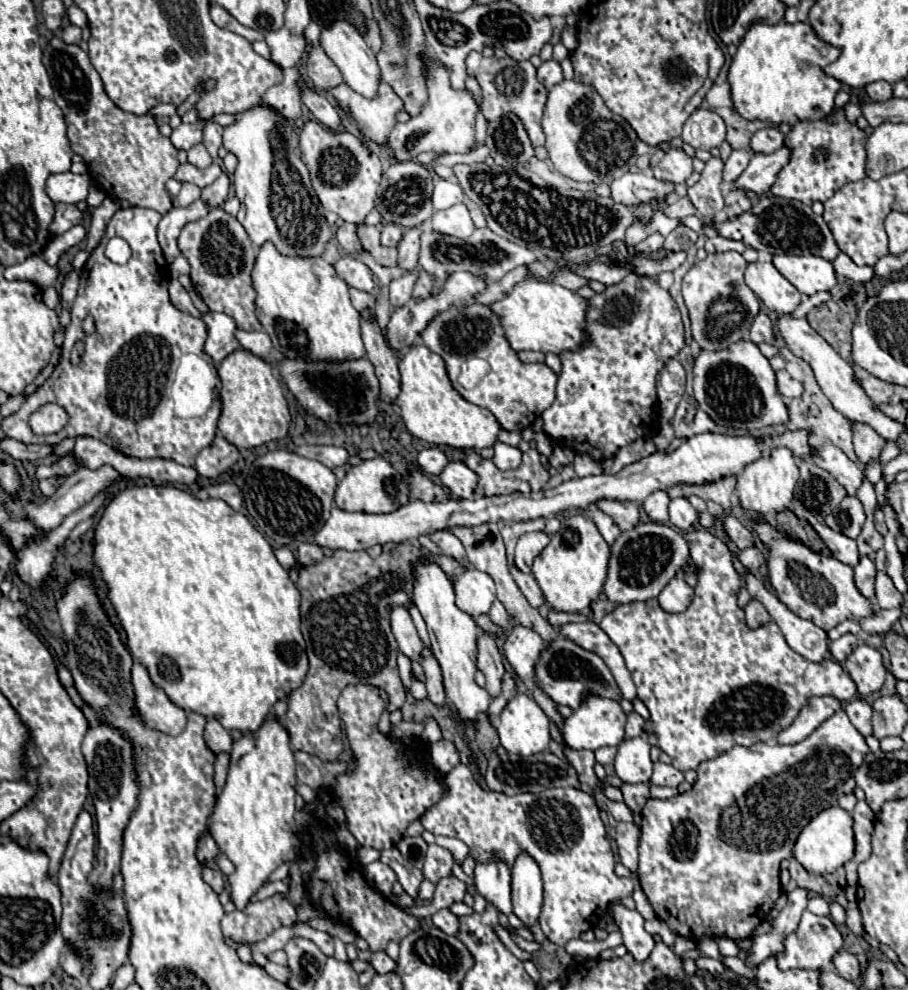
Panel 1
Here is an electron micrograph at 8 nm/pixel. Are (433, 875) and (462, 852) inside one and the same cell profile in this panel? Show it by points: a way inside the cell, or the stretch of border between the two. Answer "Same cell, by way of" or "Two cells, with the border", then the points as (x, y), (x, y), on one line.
Two cells, with the border (428, 844), (436, 843), (441, 847), (447, 848), (451, 852), (451, 855), (453, 855), (454, 863)

